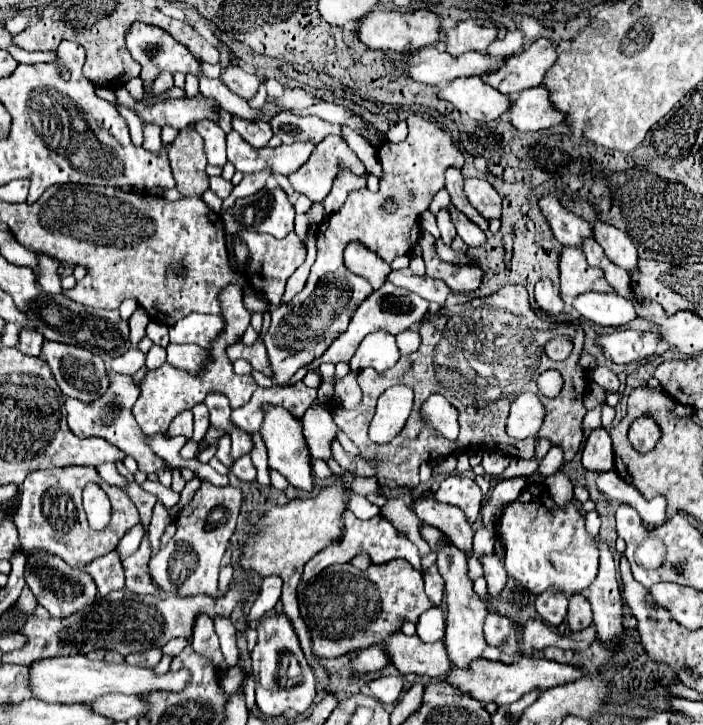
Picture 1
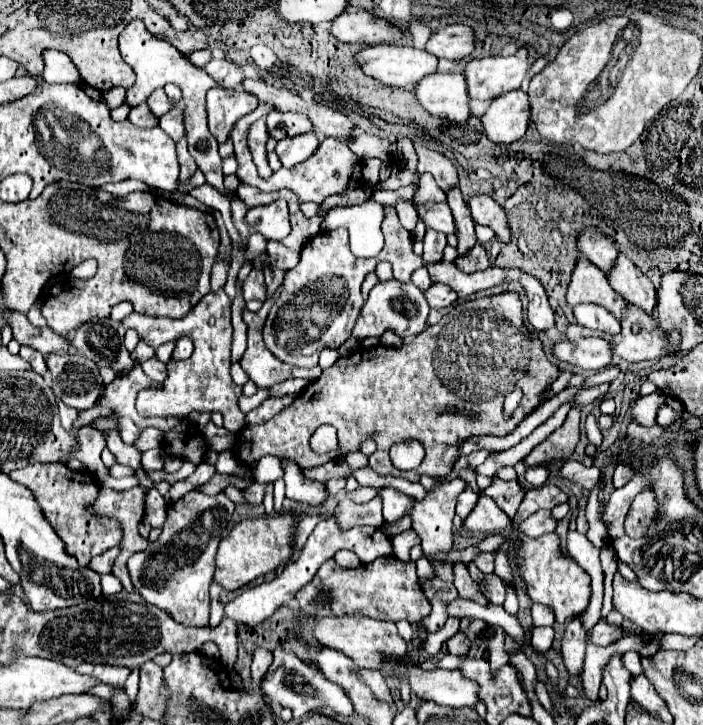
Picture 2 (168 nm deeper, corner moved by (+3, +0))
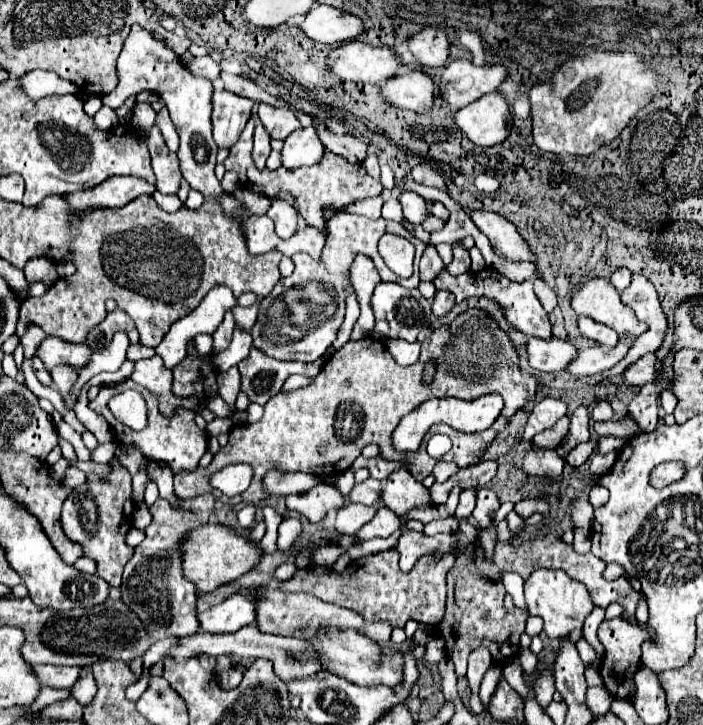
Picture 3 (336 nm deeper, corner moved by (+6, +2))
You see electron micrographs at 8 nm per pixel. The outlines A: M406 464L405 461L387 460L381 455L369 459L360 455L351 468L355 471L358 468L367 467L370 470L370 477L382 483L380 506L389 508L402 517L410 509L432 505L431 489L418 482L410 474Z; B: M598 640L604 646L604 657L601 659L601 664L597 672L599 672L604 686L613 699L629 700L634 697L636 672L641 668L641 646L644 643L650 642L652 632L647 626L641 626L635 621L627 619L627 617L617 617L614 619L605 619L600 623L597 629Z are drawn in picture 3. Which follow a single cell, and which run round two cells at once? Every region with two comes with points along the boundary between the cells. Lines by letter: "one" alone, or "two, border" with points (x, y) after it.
A: two, border (405, 466), (393, 470), (381, 481)
B: one

